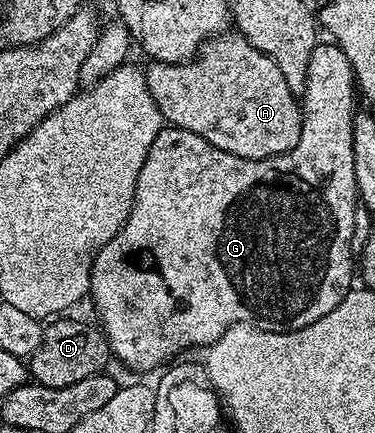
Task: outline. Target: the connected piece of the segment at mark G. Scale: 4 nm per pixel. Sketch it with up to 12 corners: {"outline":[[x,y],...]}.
{"outline":[[350,58],[243,160],[165,126],[90,301],[128,368],[353,287]]}

